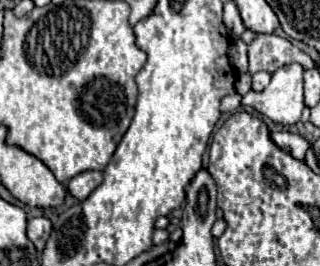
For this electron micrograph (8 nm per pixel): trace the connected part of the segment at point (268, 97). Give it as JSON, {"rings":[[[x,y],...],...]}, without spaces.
{"rings":[[[290,64],[278,68],[272,74],[272,82],[266,90],[242,96],[242,106],[252,106],[260,114],[268,116],[272,122],[282,126],[292,126],[300,120],[304,110],[304,96],[302,96],[302,76],[304,70],[300,64]]]}

